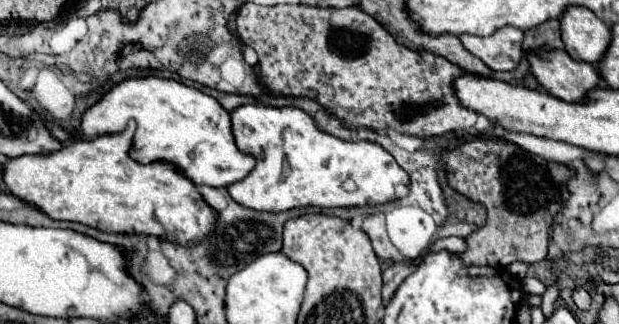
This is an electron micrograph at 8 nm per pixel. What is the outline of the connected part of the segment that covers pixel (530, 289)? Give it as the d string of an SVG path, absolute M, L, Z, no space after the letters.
M527 276L527 278L523 280L523 290L525 290L527 294L537 294L537 296L541 296L541 294L545 292L545 284L539 282L539 280L533 278L533 276Z

